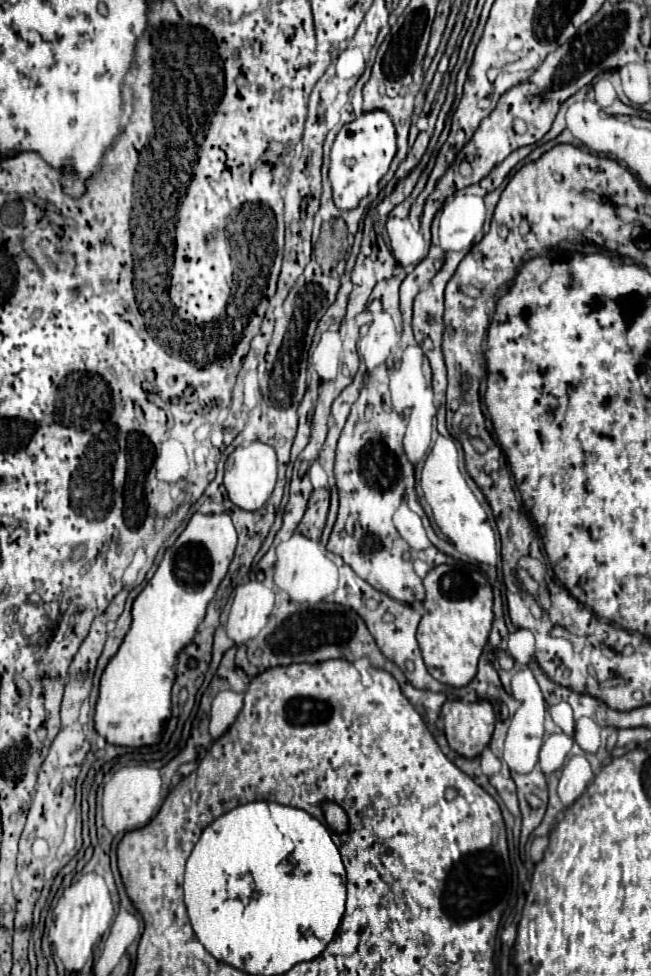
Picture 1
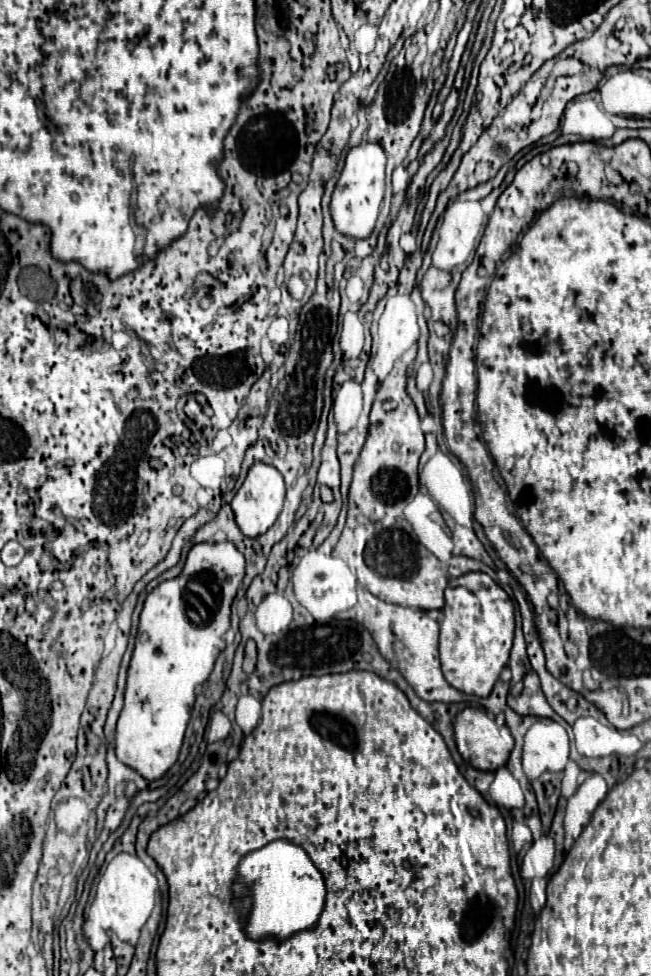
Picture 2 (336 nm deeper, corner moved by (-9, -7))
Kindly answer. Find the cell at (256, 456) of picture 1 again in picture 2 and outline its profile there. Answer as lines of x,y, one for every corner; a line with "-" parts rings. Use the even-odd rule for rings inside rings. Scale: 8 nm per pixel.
257,462
249,468
249,474
243,482
243,486
237,490
237,494
231,500
231,508
235,512
235,522
239,526
239,530
249,536
261,536
265,534
277,520
281,508
283,508
283,498
285,498
285,482
283,476
279,474
279,470
271,464
263,464

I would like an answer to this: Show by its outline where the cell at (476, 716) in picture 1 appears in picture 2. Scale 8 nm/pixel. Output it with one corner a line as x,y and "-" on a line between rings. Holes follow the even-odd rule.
465,708
457,714
455,740
457,740
457,748
459,748
459,754
463,756
463,760
469,762
473,768
487,770
487,772
495,772
497,768
505,766
509,760
511,748
515,744
509,728
497,726
497,722
493,718
489,718
487,712
481,708

